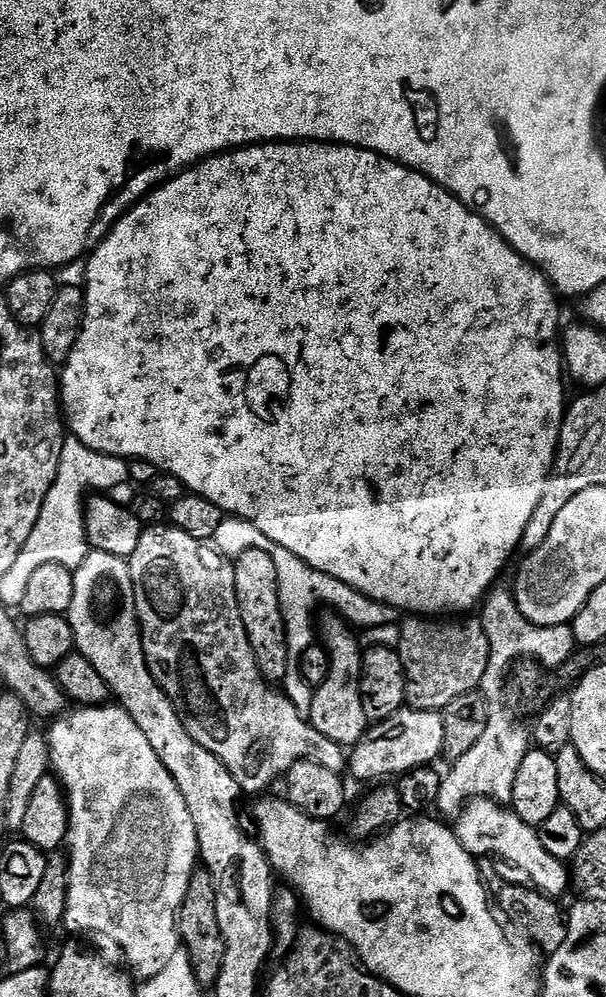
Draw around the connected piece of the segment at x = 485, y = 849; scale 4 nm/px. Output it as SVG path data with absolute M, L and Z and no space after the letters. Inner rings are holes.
M471 798L463 806L460 822L470 836L468 849L472 856L496 856L511 864L510 868L502 872L507 883L527 885L548 898L562 895L568 884L570 886L570 874L565 863L544 850L537 829L522 822L511 809L488 798Z

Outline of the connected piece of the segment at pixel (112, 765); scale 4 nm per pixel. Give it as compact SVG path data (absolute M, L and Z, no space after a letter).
M119 706L108 707L73 707L71 710L57 715L49 723L53 724L49 726L48 730L46 729L49 758L51 760L50 768L66 793L68 809L66 837L68 888L65 894L62 924L65 924L72 932L97 932L98 935L105 936L110 943L117 944L124 951L124 960L129 964L127 967L137 977L140 975L141 978L151 978L160 972L168 959L181 947L180 936L176 930L176 913L185 898L192 875L198 869L198 861L200 860L198 834L194 826L194 818L190 818L190 810L186 810L186 798L182 798L182 790L178 790L170 770L166 770L166 766L162 766L158 754L154 754L154 746L150 746L150 742L146 742L146 734L142 734L142 730L138 730L138 722L134 722L134 718L130 718L130 714L124 708Z

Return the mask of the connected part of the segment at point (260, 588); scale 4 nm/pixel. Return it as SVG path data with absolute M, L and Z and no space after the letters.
M248 550L235 557L232 565L235 570L235 597L239 617L242 618L249 646L255 654L258 670L267 683L283 683L289 675L290 657L285 642L285 626L280 612L280 589L277 586L277 571L274 570L272 555L260 550Z

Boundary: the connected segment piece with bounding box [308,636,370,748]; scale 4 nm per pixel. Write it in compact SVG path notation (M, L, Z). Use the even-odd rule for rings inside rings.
M353 636L333 647L329 655L329 671L331 677L336 678L339 682L330 687L329 690L327 690L329 686L324 684L315 689L308 716L308 721L318 732L345 748L351 748L364 736L370 722L365 716L359 685L348 679L350 674L361 671L363 655L362 648L358 644L359 641Z

